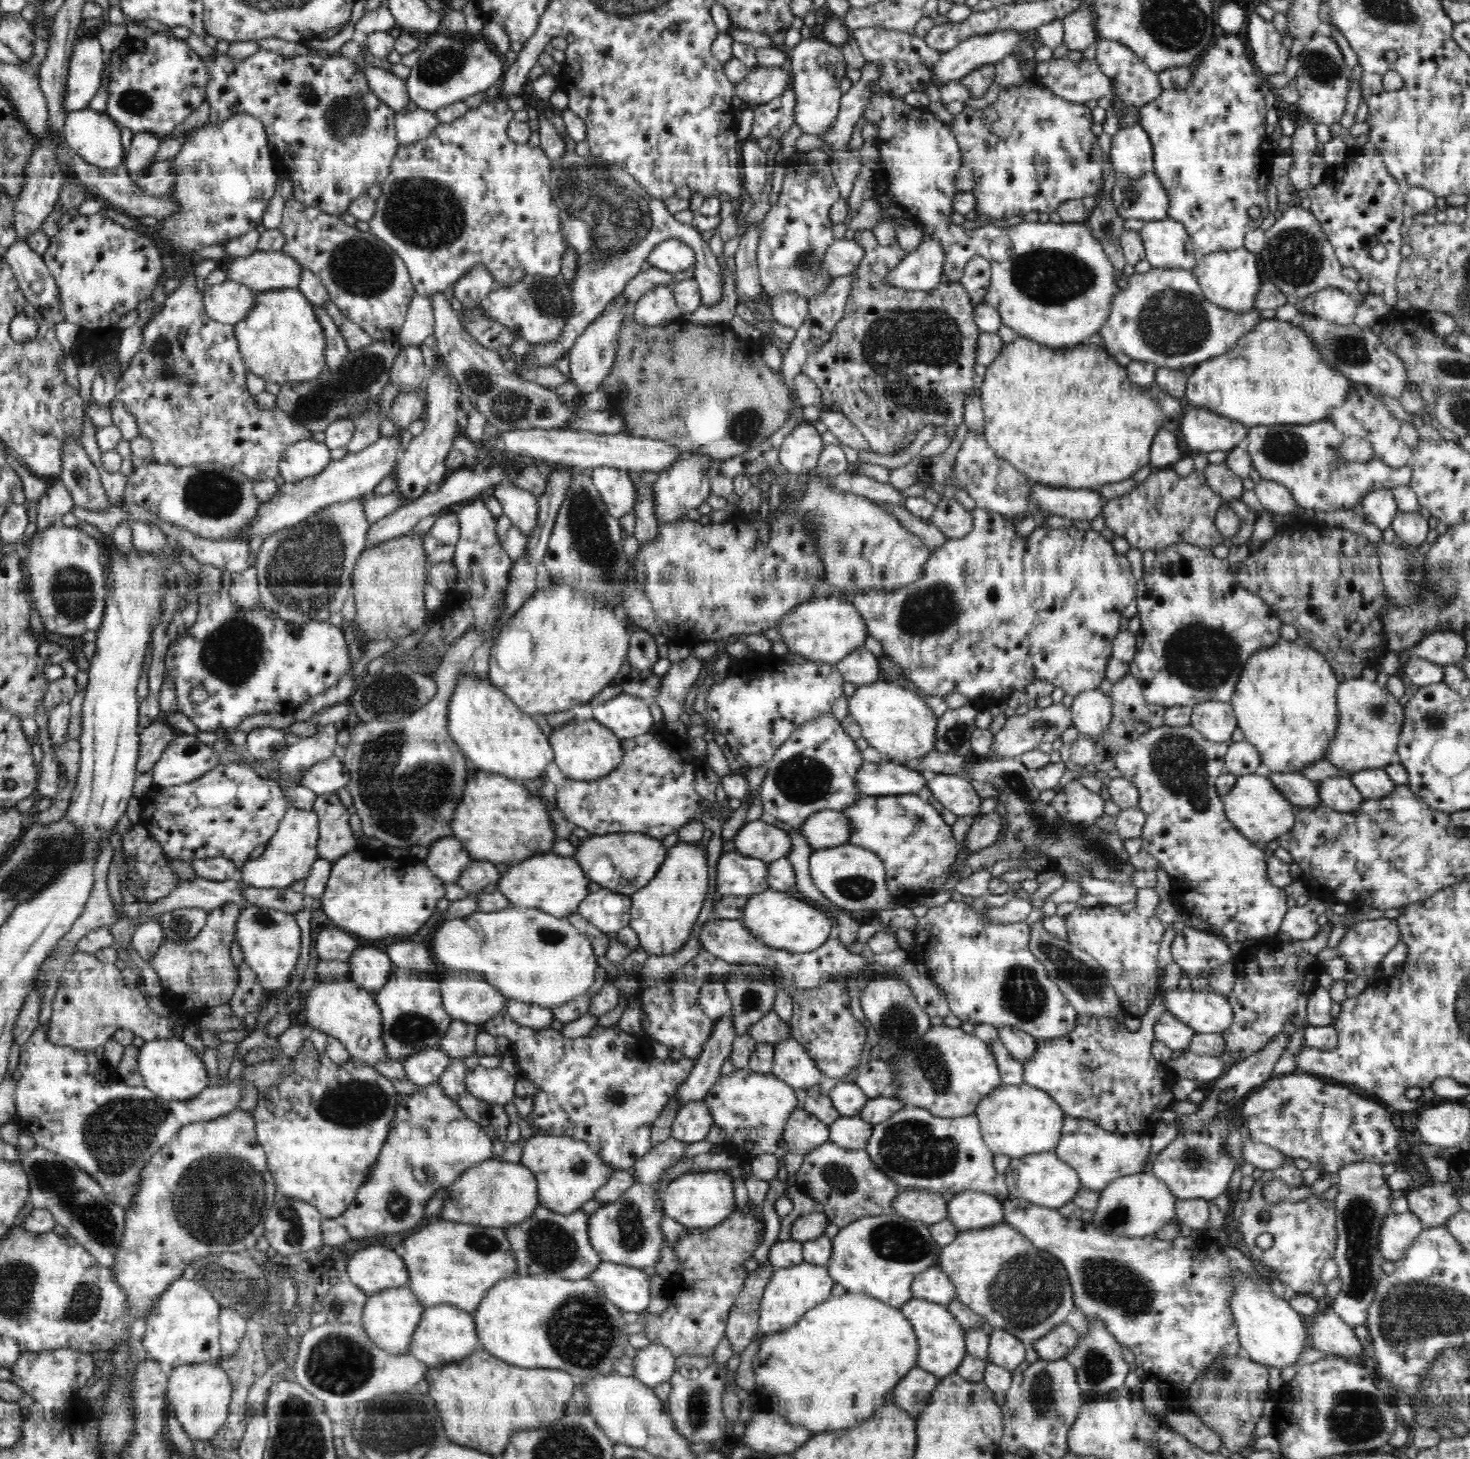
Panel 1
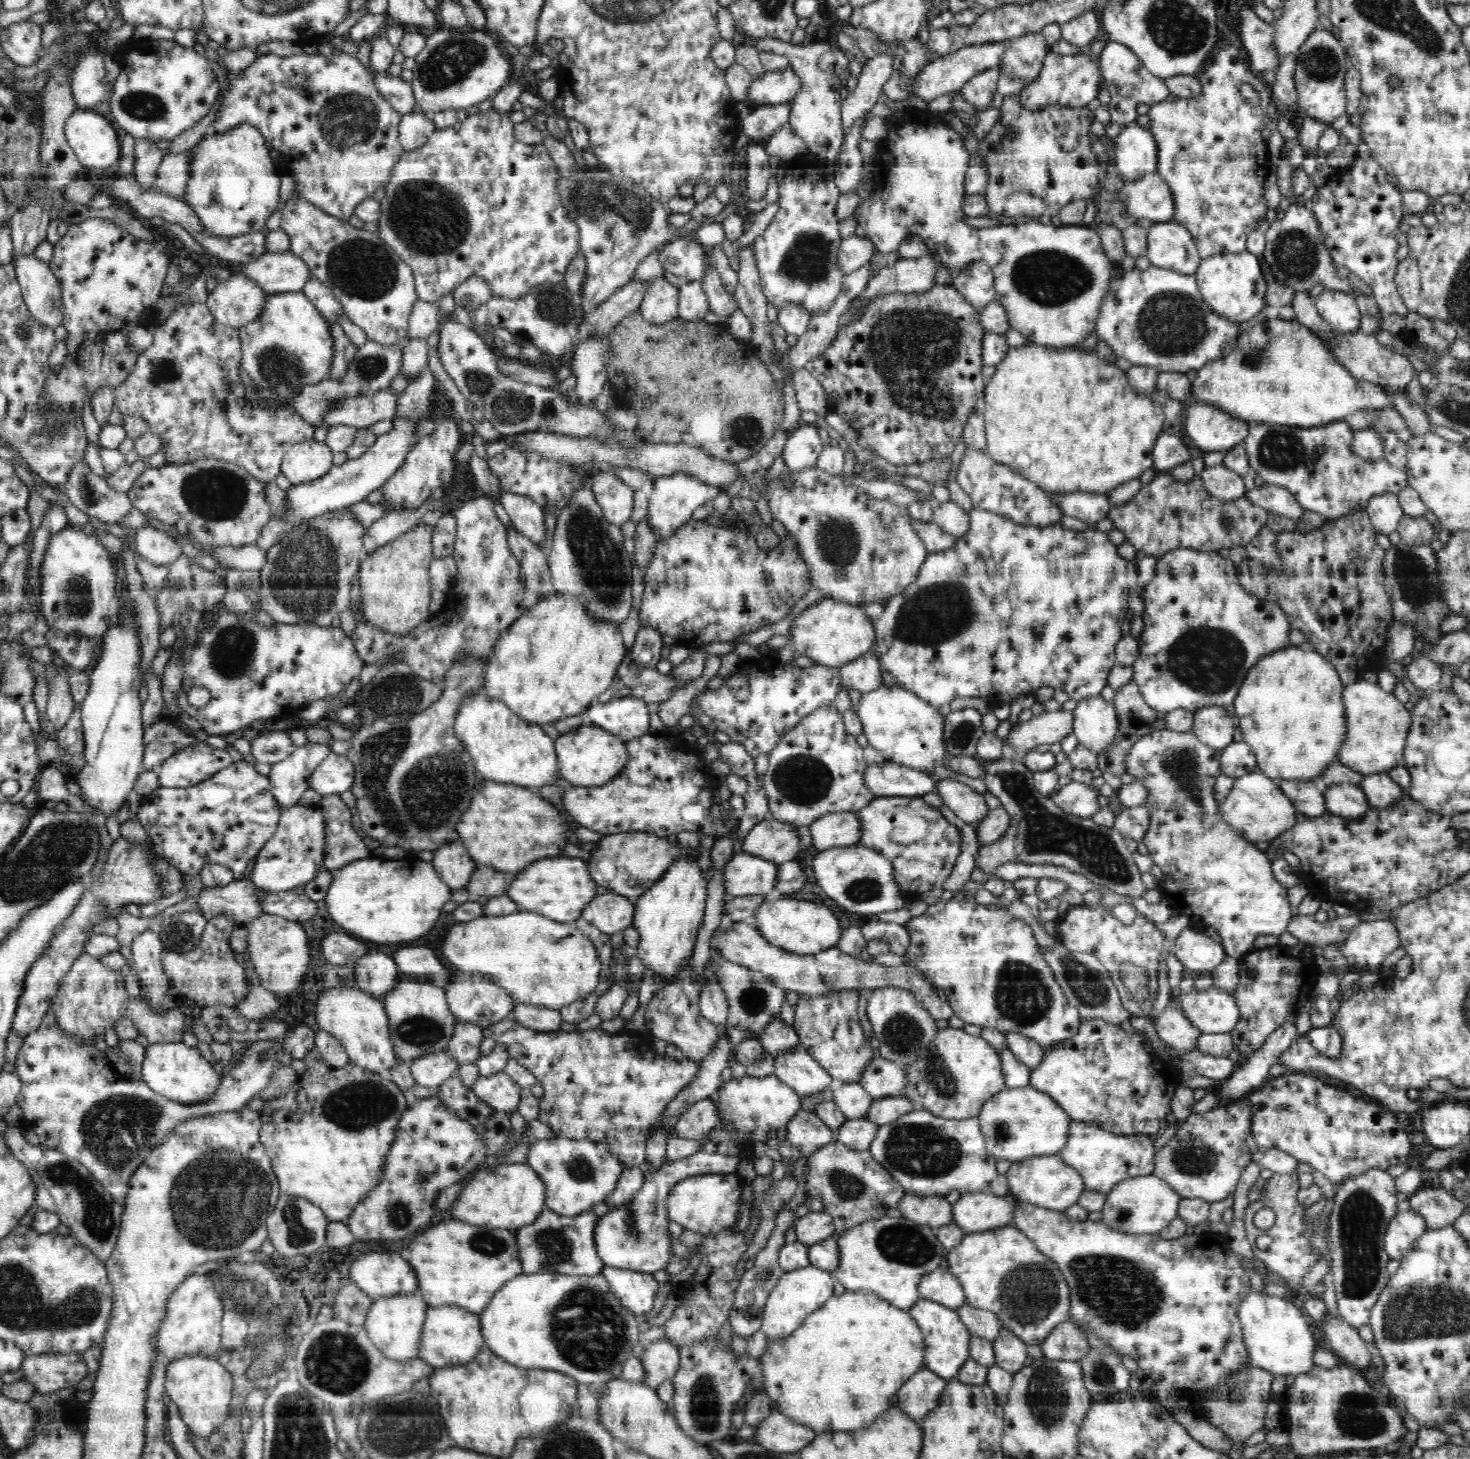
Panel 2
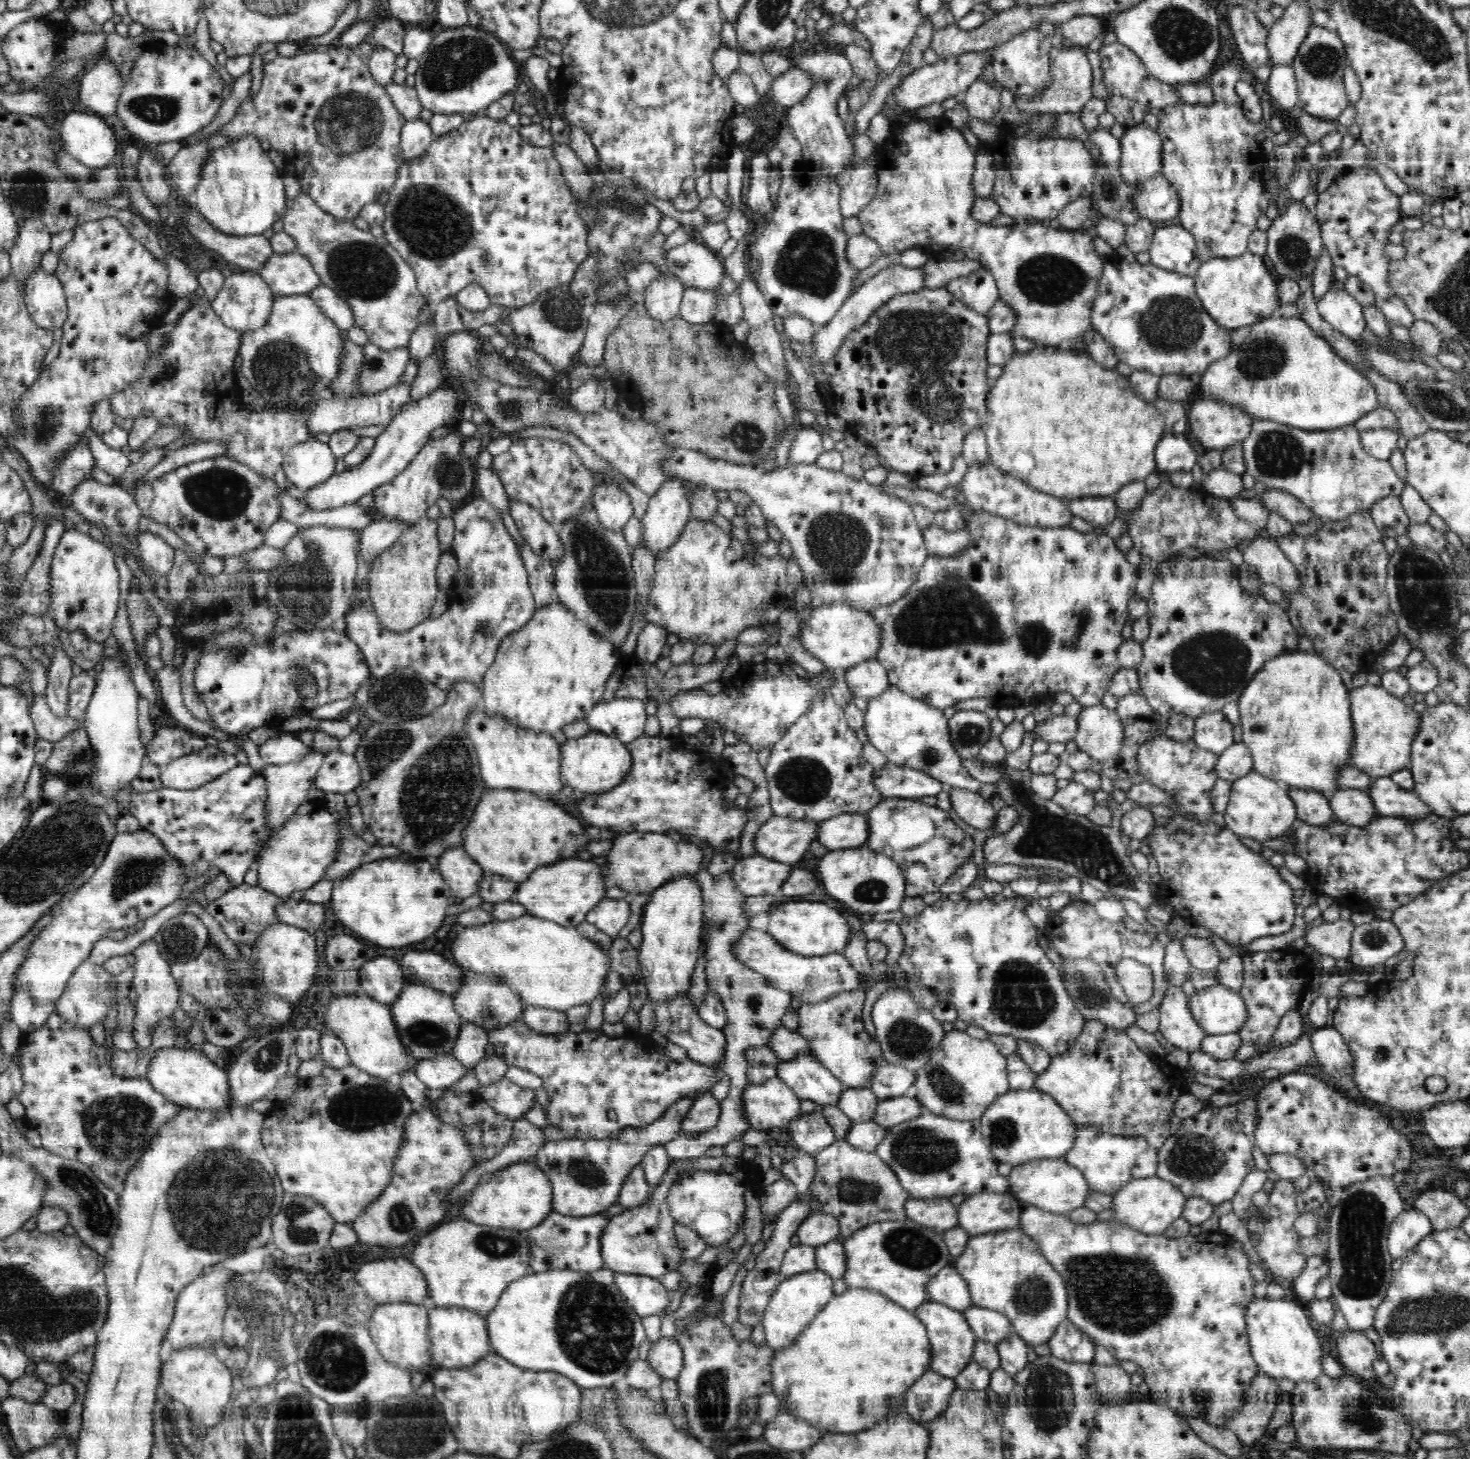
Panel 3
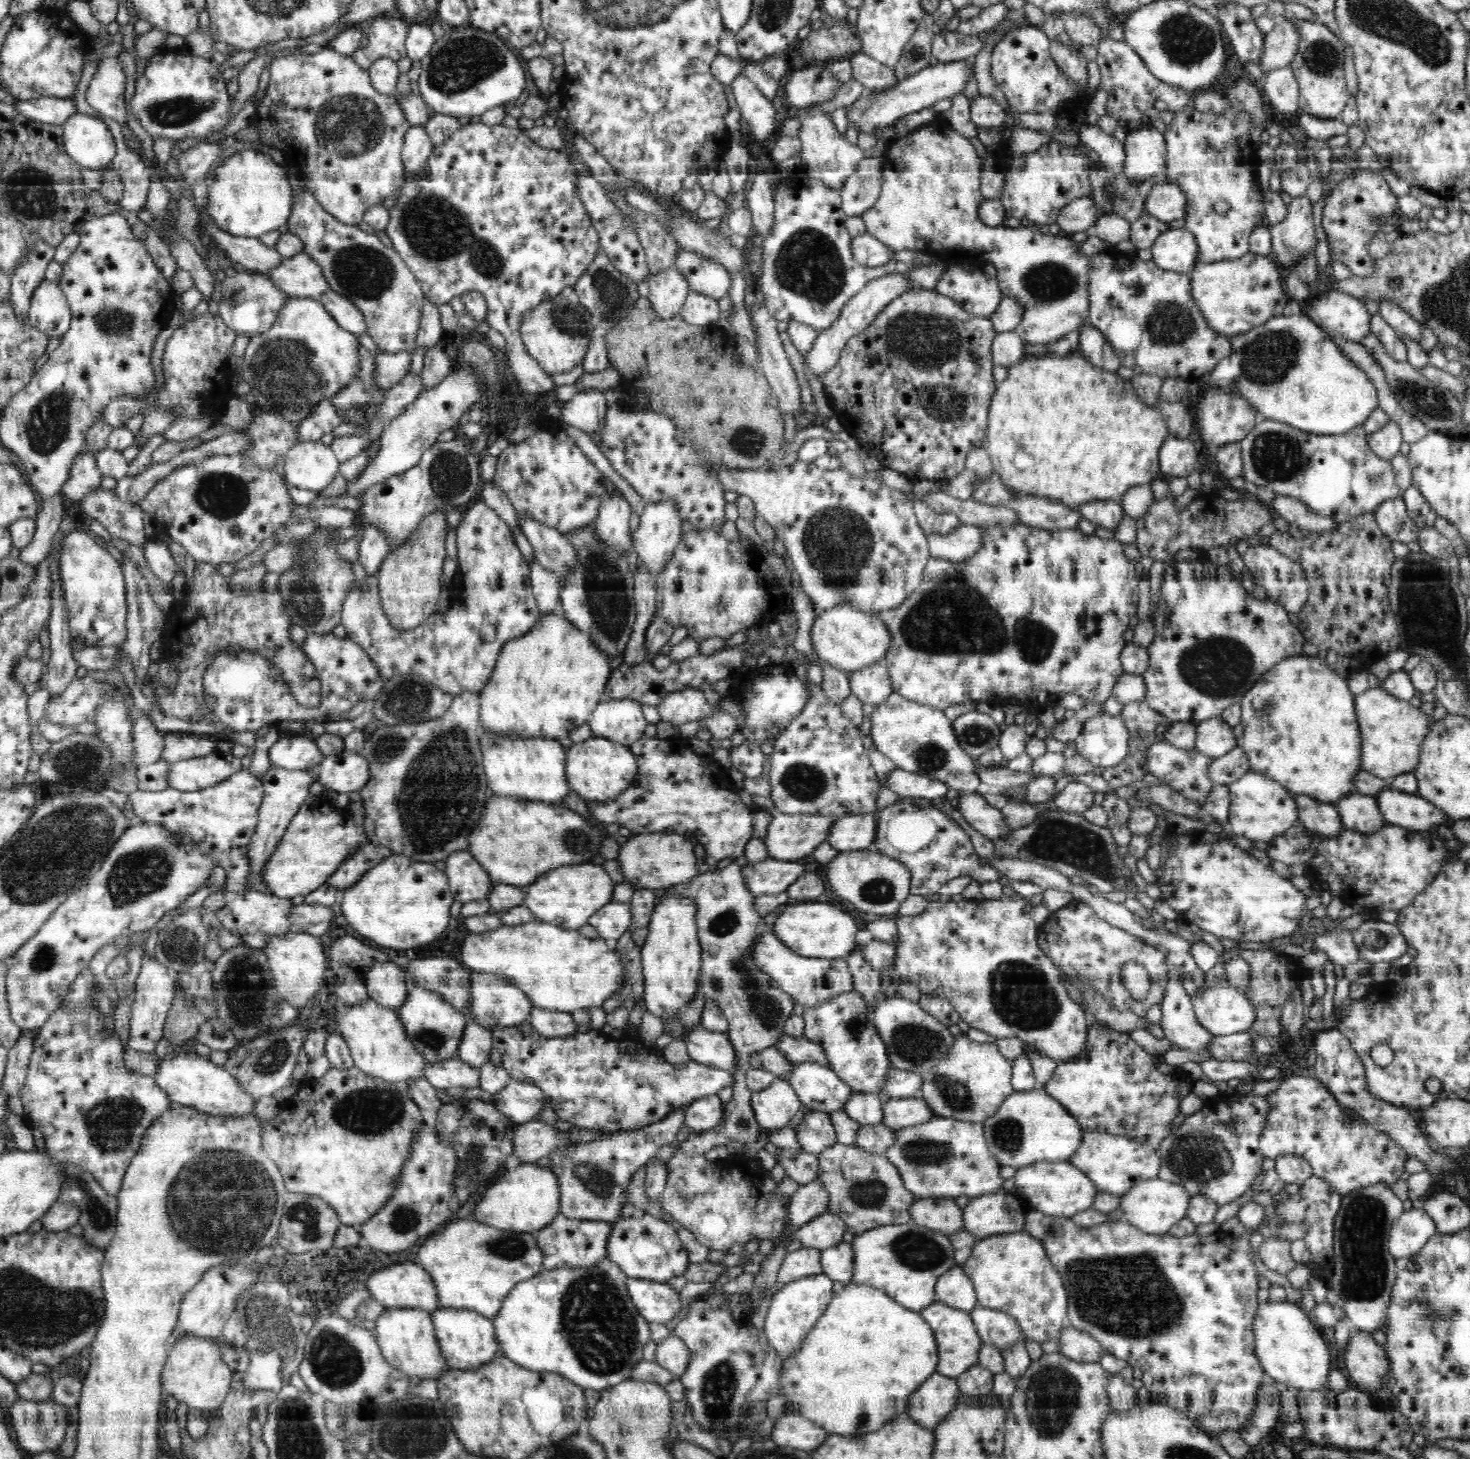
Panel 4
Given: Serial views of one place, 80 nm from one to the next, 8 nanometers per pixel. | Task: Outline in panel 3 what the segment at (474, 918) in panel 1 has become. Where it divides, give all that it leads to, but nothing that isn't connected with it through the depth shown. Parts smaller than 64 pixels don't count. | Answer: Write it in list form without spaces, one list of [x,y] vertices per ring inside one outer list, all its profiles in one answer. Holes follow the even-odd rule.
[[[524,915],[464,928],[452,944],[452,958],[472,972],[490,974],[519,994],[522,1006],[565,1011],[577,1004],[591,1003],[600,994],[611,970],[609,953],[582,936],[572,926]]]

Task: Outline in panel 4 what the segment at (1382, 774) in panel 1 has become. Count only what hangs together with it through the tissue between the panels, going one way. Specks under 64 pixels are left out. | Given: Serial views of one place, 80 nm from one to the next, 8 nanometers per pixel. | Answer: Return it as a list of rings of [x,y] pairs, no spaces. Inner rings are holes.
[[[1384,788],[1375,797],[1386,822],[1420,832],[1436,825],[1450,826],[1452,821],[1434,803],[1419,795]]]

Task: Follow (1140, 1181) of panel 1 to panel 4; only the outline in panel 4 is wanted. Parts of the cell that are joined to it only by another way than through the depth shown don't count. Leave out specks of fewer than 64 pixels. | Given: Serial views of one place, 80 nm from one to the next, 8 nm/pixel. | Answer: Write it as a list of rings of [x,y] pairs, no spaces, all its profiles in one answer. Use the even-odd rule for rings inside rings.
[[[1153,1178],[1135,1184],[1126,1195],[1122,1196],[1121,1209],[1124,1211],[1123,1220],[1152,1235],[1164,1235],[1173,1224],[1186,1217],[1190,1204],[1190,1194],[1180,1184],[1173,1184]]]

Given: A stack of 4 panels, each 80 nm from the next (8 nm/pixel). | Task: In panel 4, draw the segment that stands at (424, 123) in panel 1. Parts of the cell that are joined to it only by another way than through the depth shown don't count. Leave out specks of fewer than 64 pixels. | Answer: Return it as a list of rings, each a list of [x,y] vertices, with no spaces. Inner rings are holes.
[[[410,125],[404,135],[401,158],[404,162],[406,180],[418,180],[420,174],[428,168],[429,156],[432,154],[434,143],[425,126]]]

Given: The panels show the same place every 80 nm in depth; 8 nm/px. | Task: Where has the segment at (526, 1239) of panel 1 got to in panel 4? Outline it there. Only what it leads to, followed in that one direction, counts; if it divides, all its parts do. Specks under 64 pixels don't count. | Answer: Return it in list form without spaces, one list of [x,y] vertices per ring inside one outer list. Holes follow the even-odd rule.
[[[558,1214],[550,1224],[535,1232],[535,1241],[544,1253],[544,1271],[558,1268],[588,1269],[607,1258],[607,1238],[611,1234],[610,1223],[569,1219]]]

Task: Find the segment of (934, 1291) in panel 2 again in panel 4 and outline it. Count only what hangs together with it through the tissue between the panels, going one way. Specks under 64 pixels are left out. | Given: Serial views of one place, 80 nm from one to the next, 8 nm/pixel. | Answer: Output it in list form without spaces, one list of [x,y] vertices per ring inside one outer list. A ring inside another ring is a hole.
[[[954,1267],[936,1281],[934,1302],[970,1312],[976,1305],[977,1296],[970,1277],[960,1267]]]

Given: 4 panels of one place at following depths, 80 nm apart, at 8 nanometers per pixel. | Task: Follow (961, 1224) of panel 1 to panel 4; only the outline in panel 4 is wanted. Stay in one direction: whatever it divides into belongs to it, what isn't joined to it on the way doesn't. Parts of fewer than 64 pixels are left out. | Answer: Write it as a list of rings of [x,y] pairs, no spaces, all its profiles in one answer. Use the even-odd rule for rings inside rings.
[[[1002,1192],[972,1197],[962,1211],[963,1228],[978,1240],[1023,1232],[1027,1208],[1016,1195]]]

